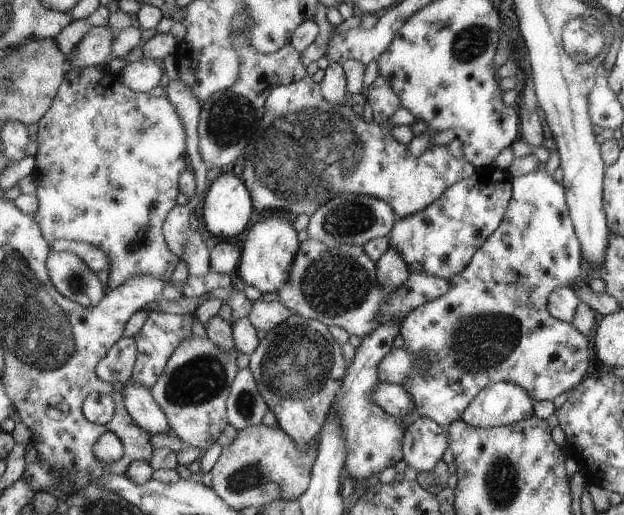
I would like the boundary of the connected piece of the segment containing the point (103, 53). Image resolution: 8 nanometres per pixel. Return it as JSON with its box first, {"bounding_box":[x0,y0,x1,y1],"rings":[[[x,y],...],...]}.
{"bounding_box":[67,25,112,70],"rings":[[[107,25],[92,26],[69,51],[67,64],[70,70],[106,65],[112,59],[112,43],[112,31]]]}

